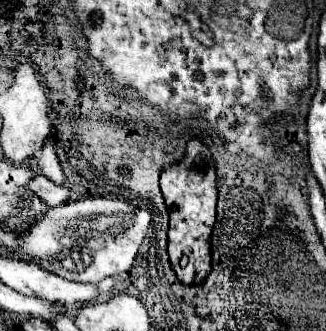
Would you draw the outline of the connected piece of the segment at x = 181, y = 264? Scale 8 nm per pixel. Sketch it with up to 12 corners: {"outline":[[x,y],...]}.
{"outline":[[192,138],[160,174],[168,256],[182,284],[210,272],[216,166]]}

